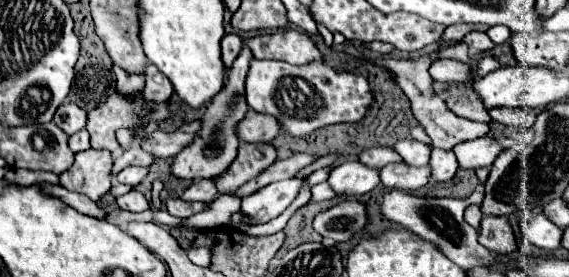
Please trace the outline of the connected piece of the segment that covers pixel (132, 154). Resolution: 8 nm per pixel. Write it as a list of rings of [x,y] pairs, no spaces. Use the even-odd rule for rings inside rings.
[[[131,146],[127,152],[123,152],[119,158],[115,158],[113,162],[113,170],[111,176],[117,176],[123,168],[127,166],[151,166],[155,158],[143,150],[139,150],[139,146]]]

